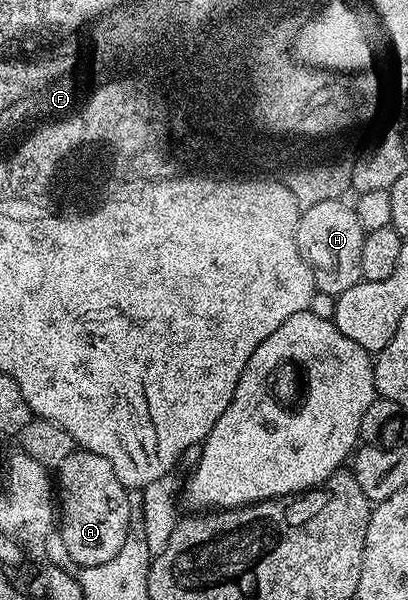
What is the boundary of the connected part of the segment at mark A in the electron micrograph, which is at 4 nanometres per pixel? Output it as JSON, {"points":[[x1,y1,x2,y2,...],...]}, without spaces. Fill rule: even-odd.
{"points":[[76,449,55,470,59,495,59,532,66,555,76,568,109,563,128,537,129,491,107,459]]}

